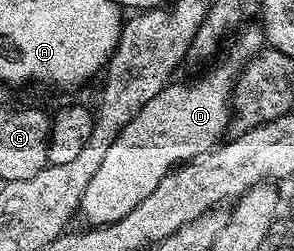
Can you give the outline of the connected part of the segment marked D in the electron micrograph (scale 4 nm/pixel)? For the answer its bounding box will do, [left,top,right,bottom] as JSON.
[80,22,266,226]

